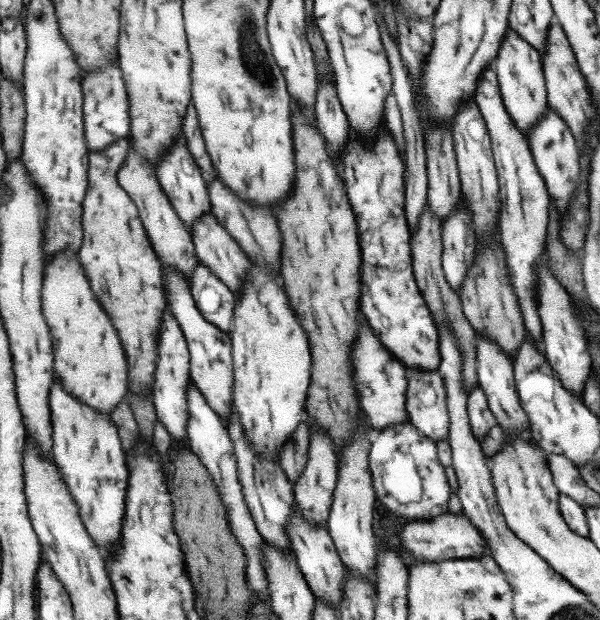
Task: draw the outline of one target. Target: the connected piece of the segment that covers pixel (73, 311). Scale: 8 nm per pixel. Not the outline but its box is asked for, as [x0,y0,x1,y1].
[42,253,129,414]

